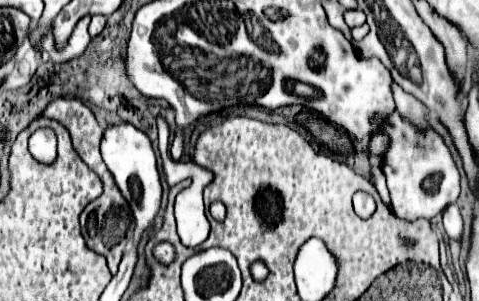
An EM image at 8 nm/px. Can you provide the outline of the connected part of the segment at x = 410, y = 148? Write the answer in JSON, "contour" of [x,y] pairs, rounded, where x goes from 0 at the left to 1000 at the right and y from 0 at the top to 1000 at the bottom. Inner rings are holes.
{"contour":[[[827,362],[806,395],[806,415],[797,415],[789,435],[810,442],[814,482],[802,522],[772,522],[772,535],[789,542],[806,575],[818,694],[835,728],[902,728],[914,708],[923,708],[931,681],[956,661],[960,581],[935,488],[910,435],[894,429],[889,442],[877,442],[848,395],[839,395]],[[898,595],[902,621],[889,621],[889,601]]]}

